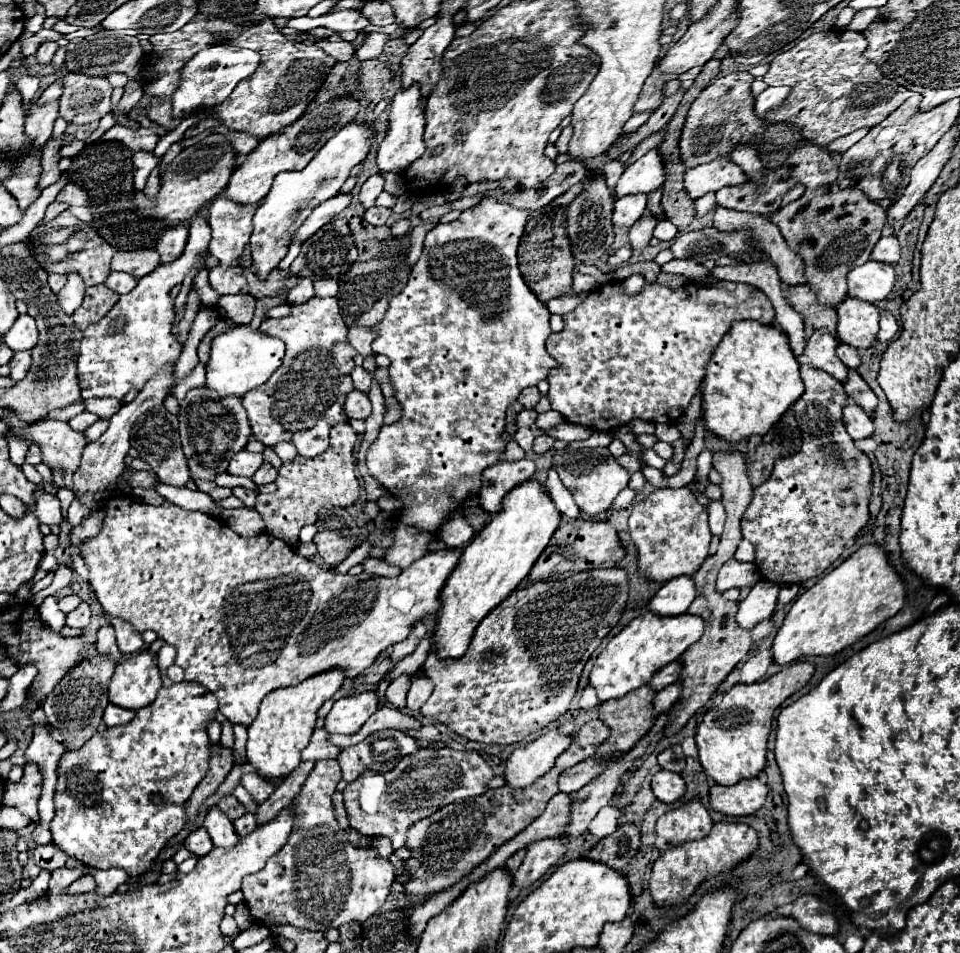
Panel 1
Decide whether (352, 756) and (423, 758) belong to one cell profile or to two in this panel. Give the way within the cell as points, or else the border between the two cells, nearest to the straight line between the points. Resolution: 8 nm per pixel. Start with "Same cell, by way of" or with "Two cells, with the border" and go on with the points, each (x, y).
Two cells, with the border (369, 771), (380, 774), (388, 773), (405, 757), (415, 753), (418, 748)

